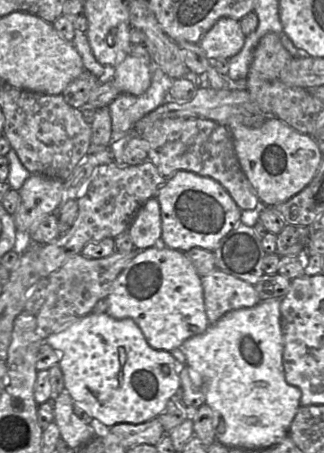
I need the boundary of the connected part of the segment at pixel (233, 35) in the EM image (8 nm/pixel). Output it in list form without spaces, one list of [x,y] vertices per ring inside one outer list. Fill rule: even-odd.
[[[224,17],[202,37],[200,47],[209,60],[230,59],[242,49],[245,40],[240,21]]]

